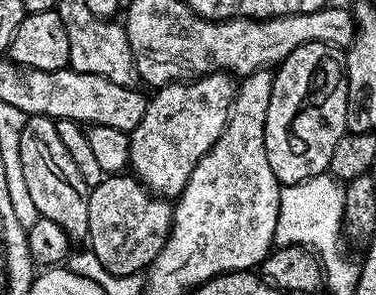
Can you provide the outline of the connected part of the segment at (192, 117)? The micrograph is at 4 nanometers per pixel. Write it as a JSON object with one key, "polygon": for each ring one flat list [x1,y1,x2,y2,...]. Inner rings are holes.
{"polygon":[[227,72,195,77,185,83,161,86,155,92,158,94,147,100,144,119,140,119,137,127,130,132,129,172,137,177,154,196,177,199,192,175,192,167,196,167,196,163,200,163,200,159,204,159,204,155,212,147,212,143,216,143,216,139,220,139,220,135,228,123,235,92,235,78]]}

